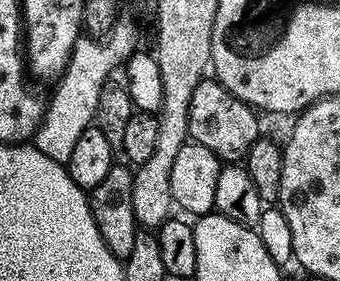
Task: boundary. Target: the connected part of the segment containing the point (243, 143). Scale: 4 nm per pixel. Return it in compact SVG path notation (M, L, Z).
M203 79L196 91L192 91L192 103L188 107L189 140L208 147L208 151L215 153L223 163L241 162L260 140L257 116L259 114L251 106L232 95L217 79Z

